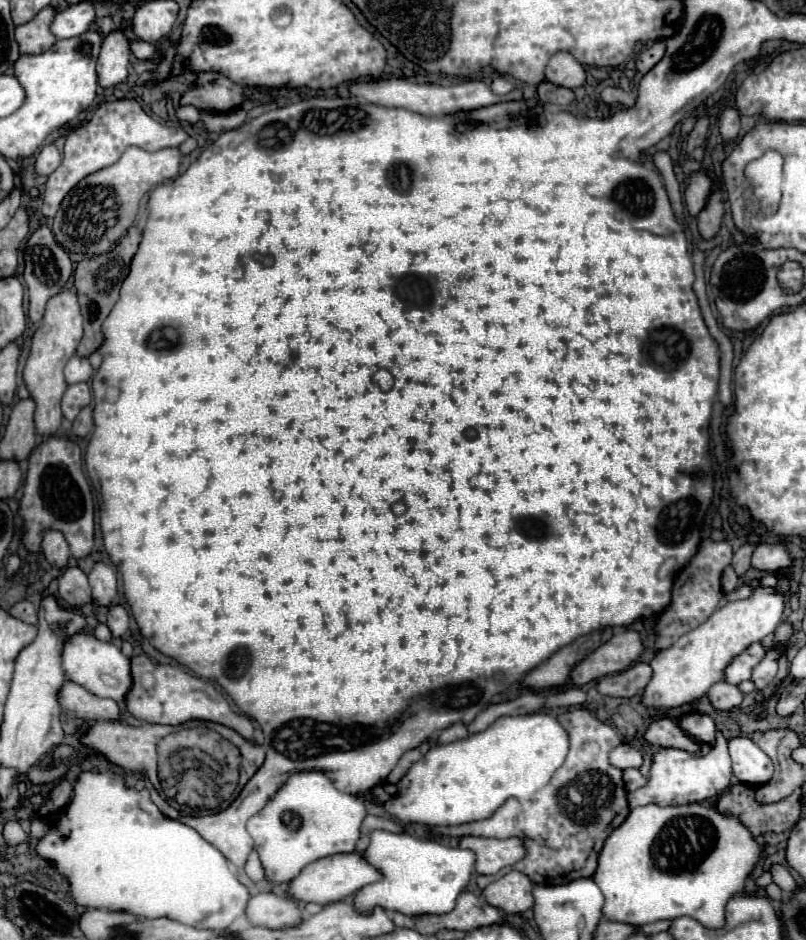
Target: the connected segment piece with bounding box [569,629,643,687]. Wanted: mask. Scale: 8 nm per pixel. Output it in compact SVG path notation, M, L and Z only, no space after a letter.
M623 631L613 635L607 643L587 655L571 669L571 681L581 687L605 675L613 675L631 667L643 653L643 643L637 631Z

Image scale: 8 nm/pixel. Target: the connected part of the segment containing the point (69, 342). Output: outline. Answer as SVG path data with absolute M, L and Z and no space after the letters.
M61 291L47 303L43 323L31 339L31 353L23 369L23 381L37 405L33 417L35 429L43 437L55 435L55 431L61 425L61 397L67 389L63 367L69 361L69 357L75 355L75 347L81 341L81 337L83 337L83 319L77 307L77 295L73 295L73 291Z

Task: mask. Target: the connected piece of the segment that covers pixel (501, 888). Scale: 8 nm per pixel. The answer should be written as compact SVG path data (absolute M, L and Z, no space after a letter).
M509 871L483 889L487 903L504 913L523 913L533 907L533 881L521 871Z

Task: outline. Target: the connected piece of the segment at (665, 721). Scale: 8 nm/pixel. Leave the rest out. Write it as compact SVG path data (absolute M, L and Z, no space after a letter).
M661 717L657 721L651 721L645 729L645 741L653 747L677 747L691 751L695 755L701 753L701 743L691 739L675 721L669 717Z

